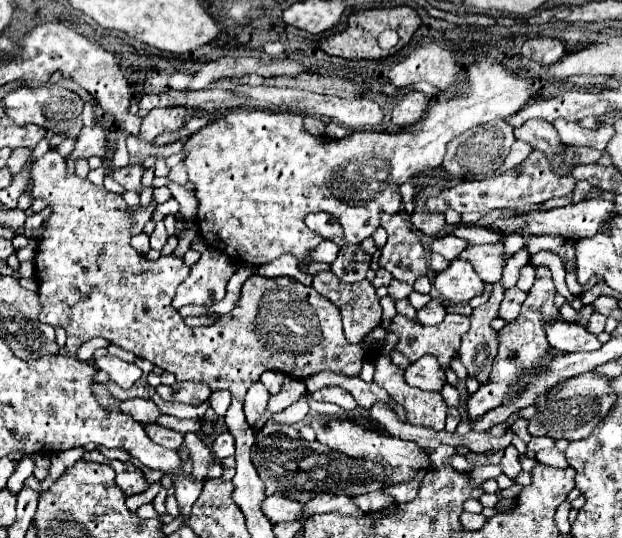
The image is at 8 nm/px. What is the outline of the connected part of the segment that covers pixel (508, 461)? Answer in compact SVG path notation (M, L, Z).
M509 446L509 448L505 450L505 456L501 458L501 466L503 466L503 472L505 472L511 480L517 478L517 474L521 472L521 462L519 462L519 452L515 450L515 446Z

